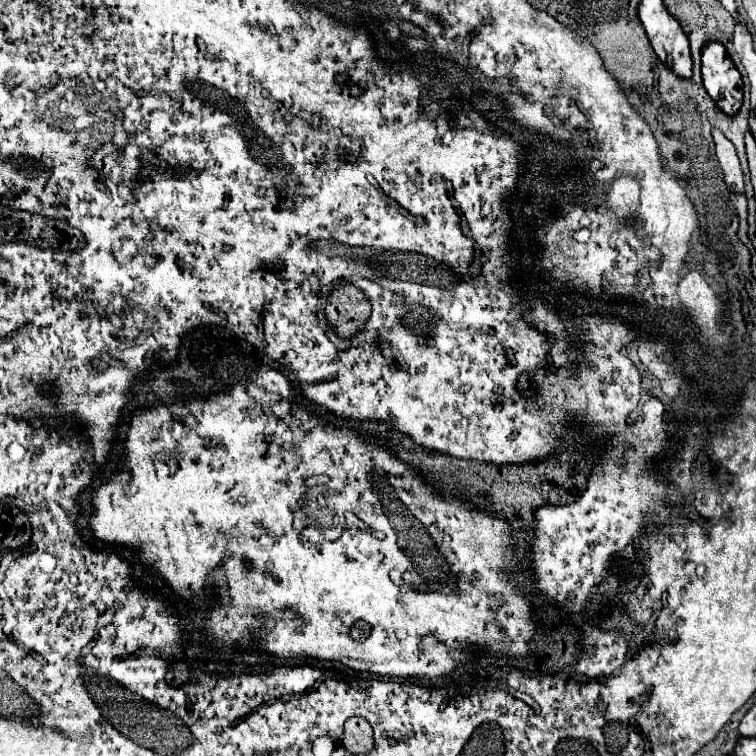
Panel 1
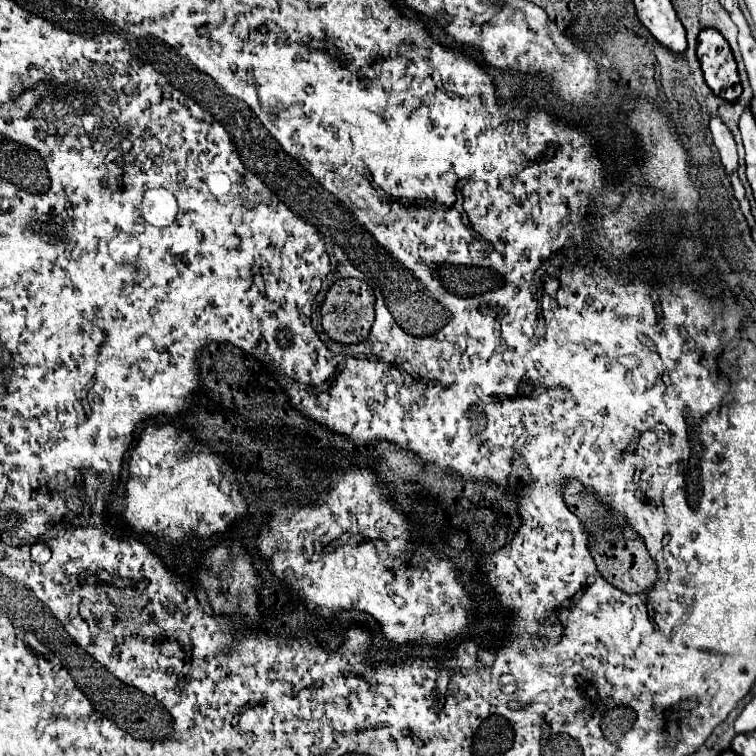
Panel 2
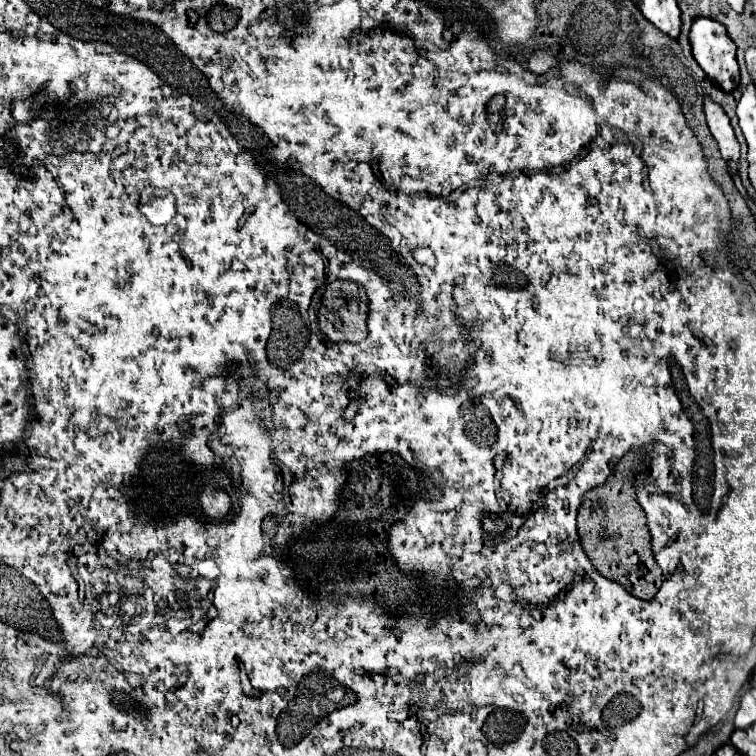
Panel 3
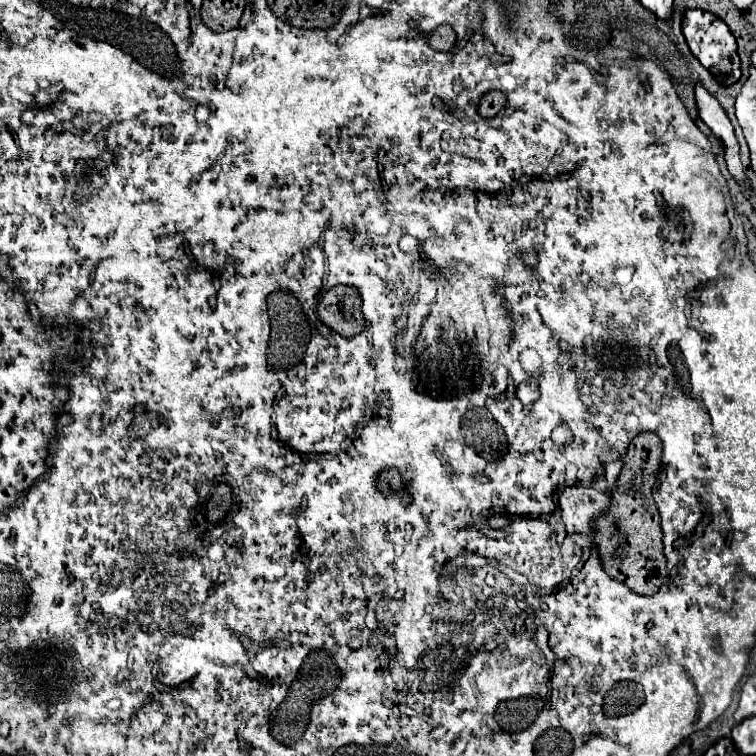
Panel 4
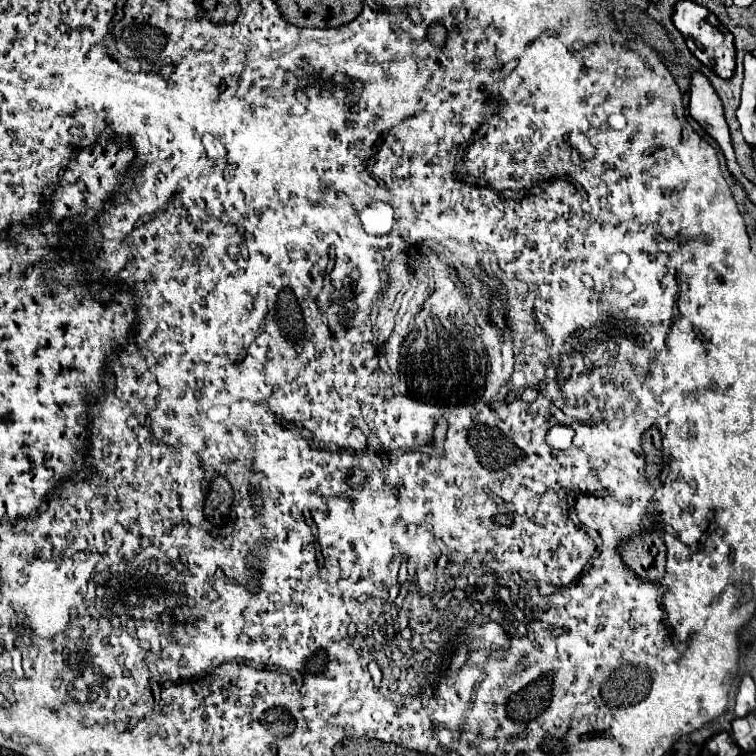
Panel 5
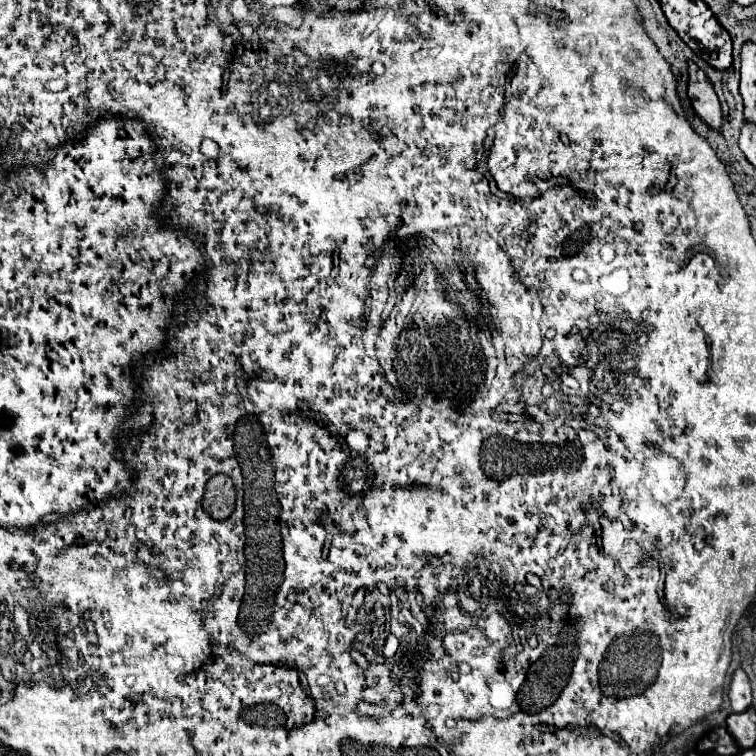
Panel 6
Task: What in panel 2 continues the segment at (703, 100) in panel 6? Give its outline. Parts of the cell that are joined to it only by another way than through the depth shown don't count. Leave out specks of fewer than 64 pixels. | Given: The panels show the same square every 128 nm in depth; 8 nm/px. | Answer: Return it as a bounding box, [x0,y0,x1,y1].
[710,116,738,174]

